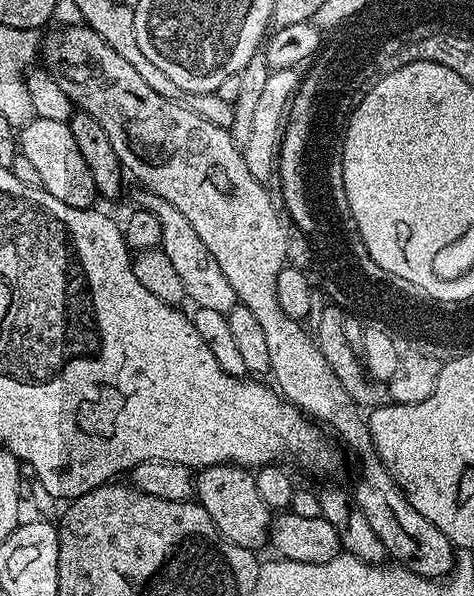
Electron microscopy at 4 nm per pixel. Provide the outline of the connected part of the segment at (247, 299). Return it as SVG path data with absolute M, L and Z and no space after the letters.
M76 23L70 28L57 28L54 32L44 33L39 44L43 67L55 78L63 94L67 94L74 106L91 114L91 118L95 118L95 122L103 126L111 146L115 146L115 154L122 169L128 175L130 172L145 187L146 193L171 202L171 206L175 206L175 210L179 210L179 214L183 214L183 218L191 222L191 227L195 234L199 234L203 246L207 246L215 262L219 262L219 270L223 270L227 282L231 282L231 290L235 290L239 303L247 306L247 310L251 310L251 314L255 314L259 321L267 341L267 350L271 350L269 372L273 376L272 383L276 391L306 416L320 421L355 455L361 456L361 473L357 476L355 499L363 514L367 514L367 522L371 522L375 534L379 534L379 542L383 542L386 553L402 568L420 576L432 580L448 576L455 563L455 546L443 534L443 530L439 530L439 526L431 526L431 522L427 522L427 518L423 518L423 514L419 514L419 510L415 510L415 506L407 502L403 490L386 470L385 463L374 449L366 417L349 397L347 390L343 390L343 382L335 378L331 366L327 366L327 358L323 358L323 350L319 350L310 329L302 321L292 320L287 314L283 314L283 306L279 306L275 284L279 274L287 267L287 238L281 225L282 217L272 205L265 184L251 178L244 151L232 140L230 129L215 126L215 122L207 122L207 118L195 114L190 108L155 94L155 90L151 90L151 86L143 82L140 74L120 54L115 54L115 50L111 50L111 46L107 46L107 42L103 42L103 38L95 34L95 30L85 27L84 23Z

